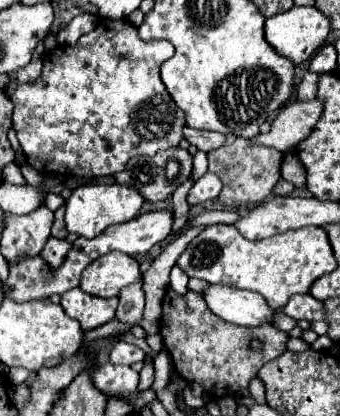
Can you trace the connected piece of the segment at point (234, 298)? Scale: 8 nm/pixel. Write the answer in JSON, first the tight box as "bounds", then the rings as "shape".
{"bounds":[204,284,278,328],"shape":[[[210,284],[204,290],[204,300],[208,308],[222,320],[248,328],[270,324],[278,312],[268,308],[268,302],[258,292],[226,288],[220,284]]]}

